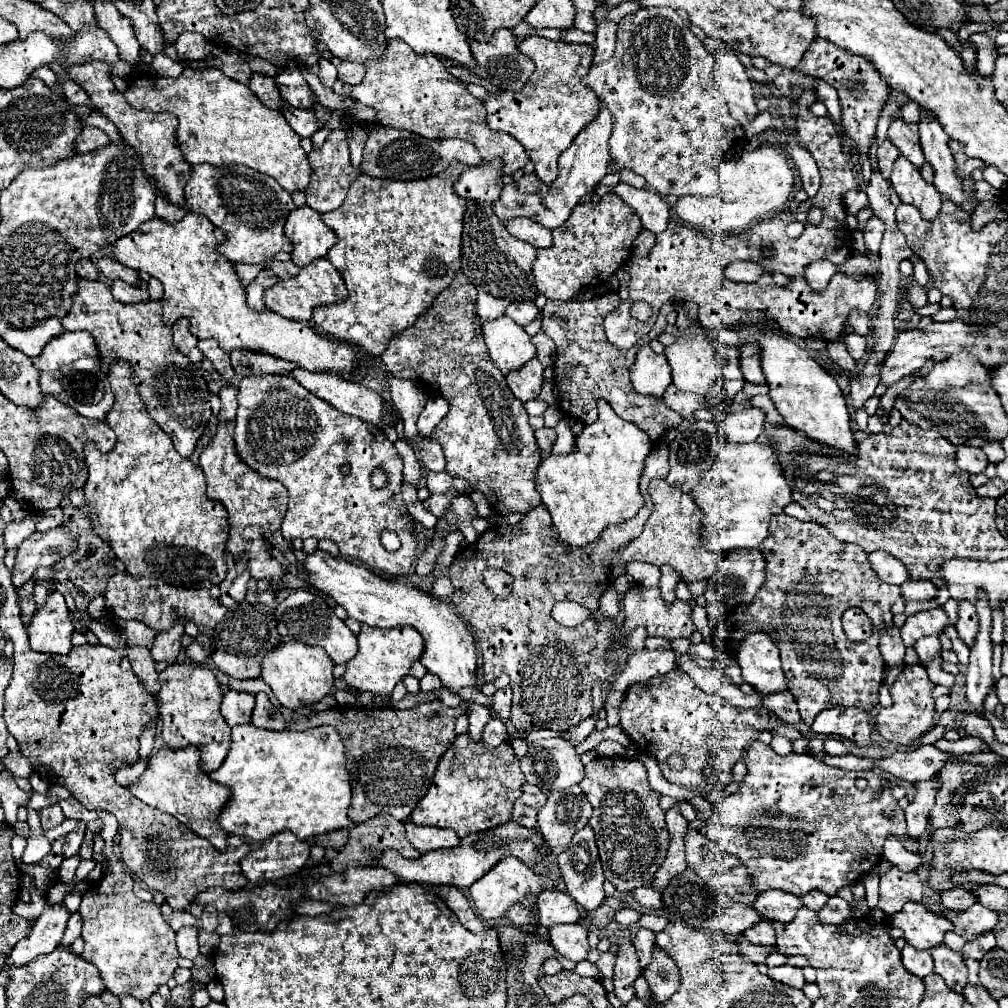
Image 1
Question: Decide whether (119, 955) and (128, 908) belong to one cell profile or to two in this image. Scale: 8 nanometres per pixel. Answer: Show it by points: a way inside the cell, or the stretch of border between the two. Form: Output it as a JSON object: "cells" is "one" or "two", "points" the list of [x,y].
{"cells":"one","points":[[126,932]]}

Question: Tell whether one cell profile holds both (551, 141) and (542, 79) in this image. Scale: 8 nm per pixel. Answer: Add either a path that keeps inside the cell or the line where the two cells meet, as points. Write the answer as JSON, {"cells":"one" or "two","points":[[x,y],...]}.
{"cells":"one","points":[[541,140],[533,108],[542,101],[540,92]]}

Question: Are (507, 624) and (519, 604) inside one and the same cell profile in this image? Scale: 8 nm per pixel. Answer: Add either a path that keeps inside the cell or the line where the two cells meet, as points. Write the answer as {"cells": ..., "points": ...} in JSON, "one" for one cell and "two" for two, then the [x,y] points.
{"cells":"one","points":[[516,616]]}

